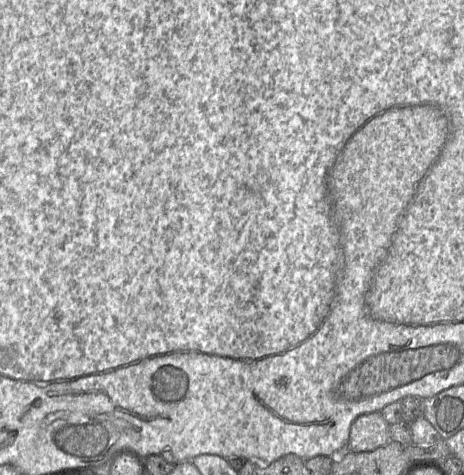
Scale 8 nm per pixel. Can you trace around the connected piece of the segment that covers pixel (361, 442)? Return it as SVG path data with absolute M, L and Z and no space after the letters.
M381 412L360 415L351 425L347 450L366 452L388 444L391 441L389 428Z

